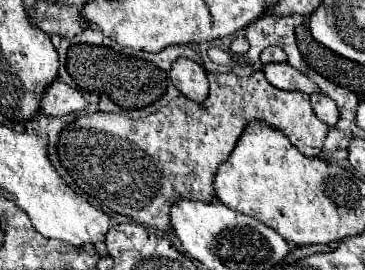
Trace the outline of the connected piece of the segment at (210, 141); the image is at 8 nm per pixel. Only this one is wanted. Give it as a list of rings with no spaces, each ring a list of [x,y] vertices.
[[[256,71],[250,77],[236,77],[232,73],[210,73],[208,81],[210,93],[204,103],[196,103],[184,95],[178,95],[168,105],[142,119],[130,119],[126,115],[98,111],[94,115],[78,117],[74,123],[70,123],[70,127],[60,133],[60,161],[64,163],[76,185],[82,187],[92,205],[96,205],[98,209],[116,211],[142,225],[152,225],[158,231],[172,231],[170,207],[176,201],[190,199],[212,203],[216,199],[216,191],[212,189],[214,175],[218,167],[228,159],[250,121],[264,121],[276,131],[284,133],[290,143],[304,155],[318,155],[322,151],[328,127],[312,113],[310,97],[306,93],[282,91],[272,87],[262,71]]]

